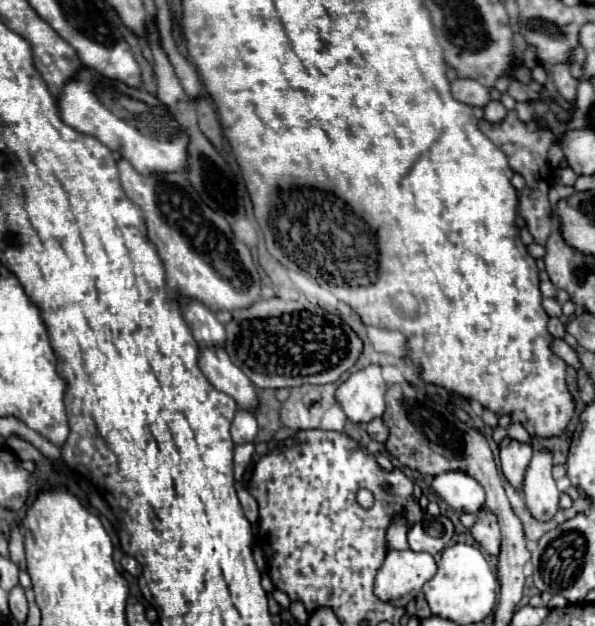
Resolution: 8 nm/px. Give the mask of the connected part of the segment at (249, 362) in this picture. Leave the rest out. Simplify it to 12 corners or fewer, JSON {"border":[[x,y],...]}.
{"border":[[311,303],[233,311],[227,355],[261,389],[333,383],[361,339]]}

